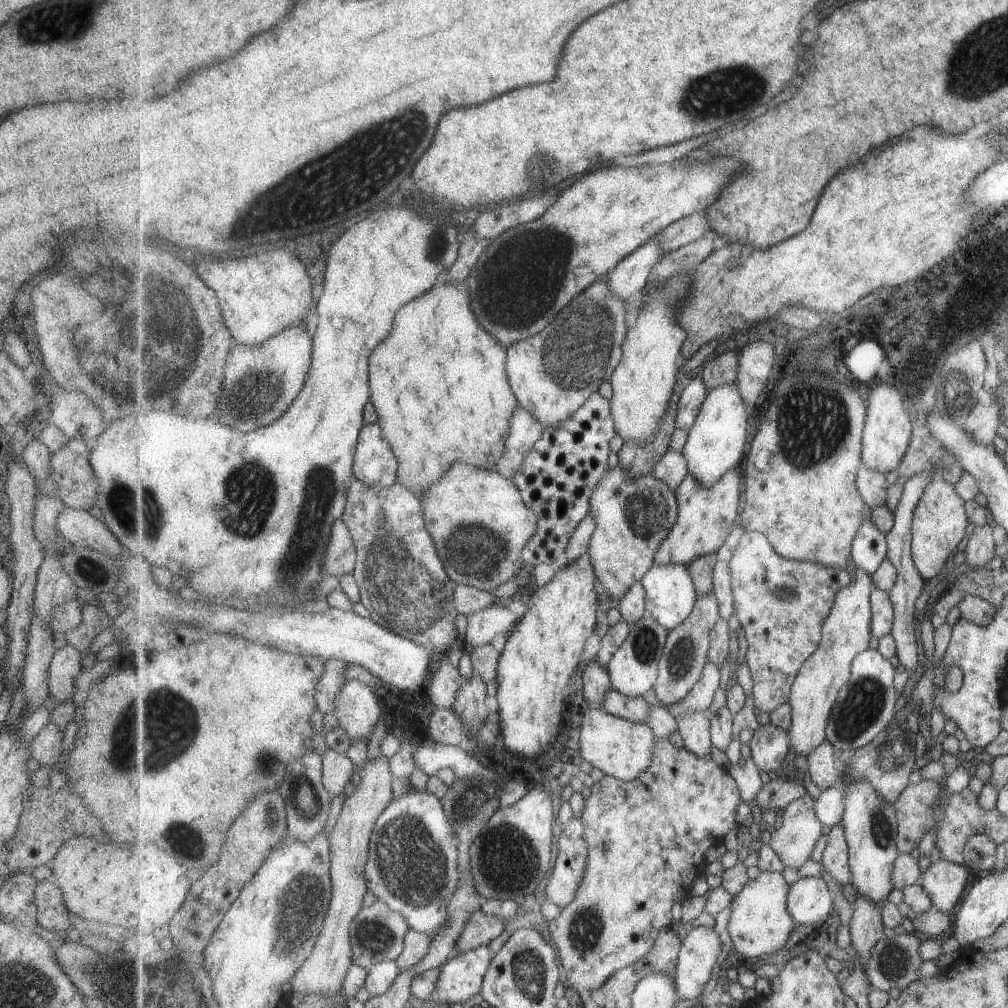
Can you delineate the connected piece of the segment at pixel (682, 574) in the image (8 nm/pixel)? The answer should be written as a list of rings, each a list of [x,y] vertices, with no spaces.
[[[654,564],[641,582],[647,593],[647,613],[666,626],[669,631],[683,624],[691,616],[699,596],[693,576],[687,566]]]

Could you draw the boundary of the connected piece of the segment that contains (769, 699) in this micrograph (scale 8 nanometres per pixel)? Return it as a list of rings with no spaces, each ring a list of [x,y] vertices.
[[[745,531],[743,536],[740,538],[739,544],[735,549],[731,563],[732,570],[732,585],[734,588],[735,604],[734,608],[736,610],[736,616],[739,618],[739,622],[744,629],[745,638],[748,642],[748,648],[746,650],[746,655],[744,660],[749,666],[751,672],[751,677],[753,680],[753,702],[755,704],[756,712],[766,712],[771,714],[776,708],[779,708],[782,704],[790,702],[790,696],[792,689],[794,688],[795,679],[798,677],[799,671],[805,664],[808,658],[811,658],[815,651],[819,648],[822,642],[822,630],[826,621],[826,618],[830,616],[831,609],[834,608],[835,599],[838,596],[838,592],[849,586],[853,582],[851,574],[845,571],[845,569],[840,569],[839,567],[826,567],[817,562],[798,562],[793,559],[785,558],[781,556],[773,546],[771,539],[762,532],[759,531]]]

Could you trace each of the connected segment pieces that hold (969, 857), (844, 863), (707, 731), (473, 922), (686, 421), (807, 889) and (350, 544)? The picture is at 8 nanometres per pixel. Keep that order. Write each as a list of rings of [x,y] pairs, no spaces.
[[[977,833],[965,844],[963,866],[976,874],[986,874],[994,868],[996,844],[987,836]]]
[[[835,825],[831,828],[821,864],[839,886],[852,882],[850,843],[845,826]]]
[[[707,713],[687,714],[676,721],[683,738],[683,746],[697,756],[709,756],[714,742],[712,741],[711,721]]]
[[[473,911],[468,918],[461,936],[457,939],[456,950],[453,952],[452,958],[457,954],[463,954],[477,947],[489,945],[494,938],[503,934],[506,922],[499,917],[480,911]]]
[[[701,375],[690,380],[690,383],[682,390],[682,396],[678,400],[676,428],[683,428],[686,432],[693,428],[708,394]]]
[[[821,876],[801,878],[790,888],[788,909],[797,924],[819,922],[834,910],[833,904],[831,888]]]
[[[341,518],[334,525],[332,537],[327,547],[324,562],[324,576],[340,577],[354,570],[358,560],[358,550],[347,523]]]

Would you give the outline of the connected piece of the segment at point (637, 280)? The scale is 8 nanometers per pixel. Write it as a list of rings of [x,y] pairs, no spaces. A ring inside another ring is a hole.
[[[652,237],[607,274],[608,285],[614,295],[625,301],[645,288],[653,267],[664,259],[665,252],[660,244]]]

